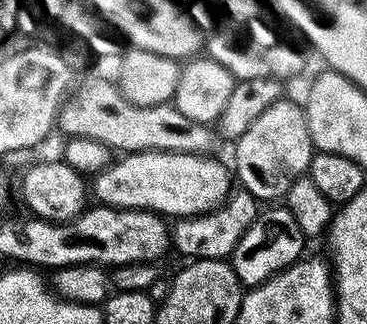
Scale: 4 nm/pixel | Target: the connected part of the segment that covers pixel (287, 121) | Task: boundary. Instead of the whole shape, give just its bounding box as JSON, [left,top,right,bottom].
[233,97,313,203]

